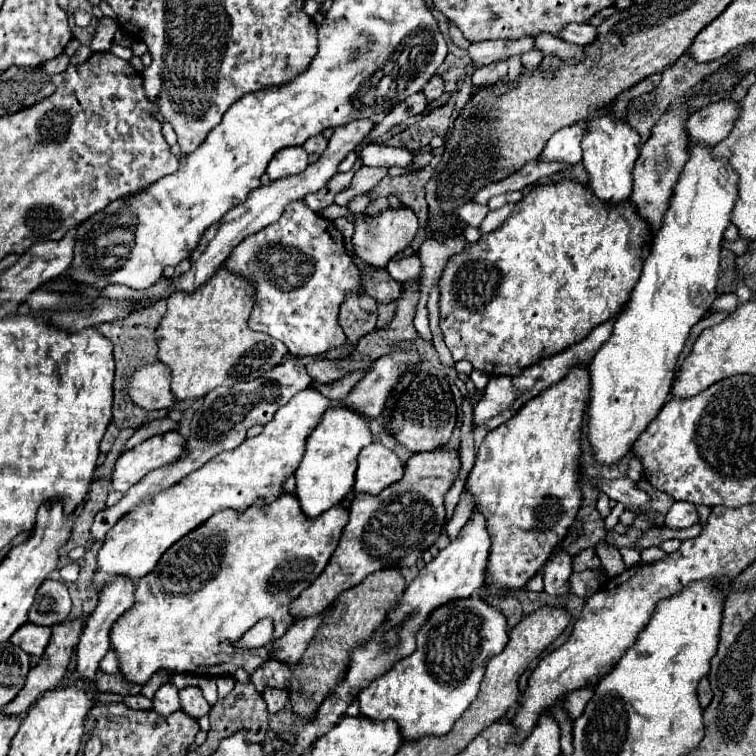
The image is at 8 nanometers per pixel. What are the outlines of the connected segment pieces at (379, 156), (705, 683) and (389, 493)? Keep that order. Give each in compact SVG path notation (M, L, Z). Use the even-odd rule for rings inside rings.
M367 144L361 150L361 162L363 166L381 166L381 168L391 168L391 166L399 166L399 168L407 168L413 160L413 154L405 148L389 148L383 144Z
M703 678L701 682L699 682L699 702L701 702L701 708L707 708L709 706L709 702L711 702L711 686L709 686L709 680L707 678Z
M433 450L417 452L405 464L405 476L383 490L379 496L355 494L349 506L349 522L343 528L337 550L333 552L329 564L319 574L319 578L291 602L293 620L317 616L327 610L327 606L347 588L361 584L369 574L383 568L403 568L413 566L417 558L433 546L437 536L445 526L443 496L453 486L461 468L457 450Z

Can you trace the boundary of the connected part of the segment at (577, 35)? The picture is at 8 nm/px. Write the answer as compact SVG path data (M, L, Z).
M591 24L567 26L567 30L563 30L563 40L577 46L591 46L595 38L597 38L597 28Z

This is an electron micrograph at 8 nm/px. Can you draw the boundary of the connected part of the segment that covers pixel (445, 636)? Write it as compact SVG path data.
M465 598L441 606L429 616L429 620L417 632L417 650L411 656L401 658L391 672L371 682L371 686L359 694L357 700L361 714L371 720L395 720L403 740L409 742L417 742L425 736L443 736L453 728L455 720L463 714L463 710L467 710L469 704L477 698L487 660L499 654L505 648L505 644L507 644L505 618L485 600Z

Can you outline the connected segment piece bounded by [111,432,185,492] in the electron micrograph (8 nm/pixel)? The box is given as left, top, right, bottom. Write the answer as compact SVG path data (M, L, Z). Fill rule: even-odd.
M167 432L121 452L111 478L113 490L127 492L151 470L175 462L183 452L183 442L185 440L179 432Z

